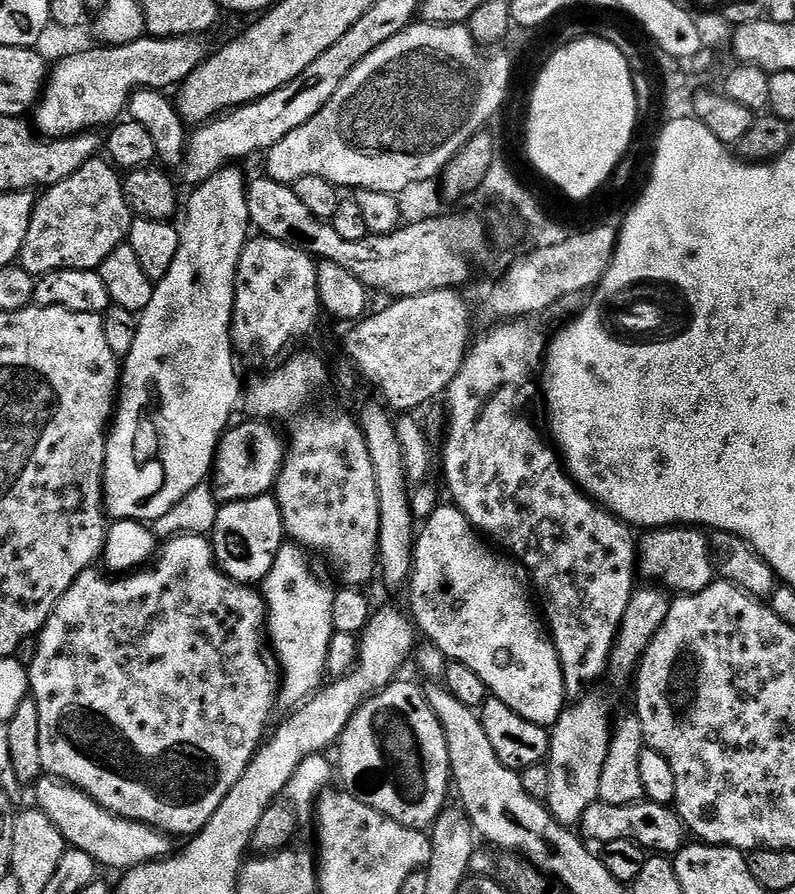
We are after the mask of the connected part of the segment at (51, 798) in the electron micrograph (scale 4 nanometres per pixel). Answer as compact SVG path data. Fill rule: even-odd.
M43 775L34 785L36 791L35 807L45 812L64 835L71 847L82 850L96 859L97 865L127 870L137 868L139 864L151 864L154 860L163 860L173 855L173 837L169 833L140 824L136 820L127 820L107 812L101 804L94 802L80 788L59 780L57 776Z

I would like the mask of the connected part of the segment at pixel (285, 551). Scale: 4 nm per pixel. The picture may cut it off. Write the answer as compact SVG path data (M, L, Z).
M285 542L274 560L273 568L262 581L262 595L268 605L266 636L282 677L279 699L291 706L304 704L321 690L328 671L327 655L330 654L331 638L336 632L336 592L326 581L320 580L312 559L314 556L309 549L301 548L295 542Z

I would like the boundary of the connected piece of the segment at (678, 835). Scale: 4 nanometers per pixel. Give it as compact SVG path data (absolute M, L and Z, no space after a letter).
M598 802L590 806L586 814L582 814L578 828L585 841L597 840L597 845L603 846L618 839L628 839L652 854L675 854L686 843L684 821L676 813L675 807L666 804L641 802L614 806Z

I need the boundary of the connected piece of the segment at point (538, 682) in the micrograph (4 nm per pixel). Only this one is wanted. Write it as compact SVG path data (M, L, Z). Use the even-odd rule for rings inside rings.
M448 502L441 503L423 521L416 537L412 578L406 589L412 616L417 626L428 635L425 636L427 643L438 646L449 661L469 667L493 697L501 699L530 723L551 726L564 713L568 696L558 650L534 603L534 592L524 565L501 554L495 547L487 546L492 547L485 543L460 508Z

